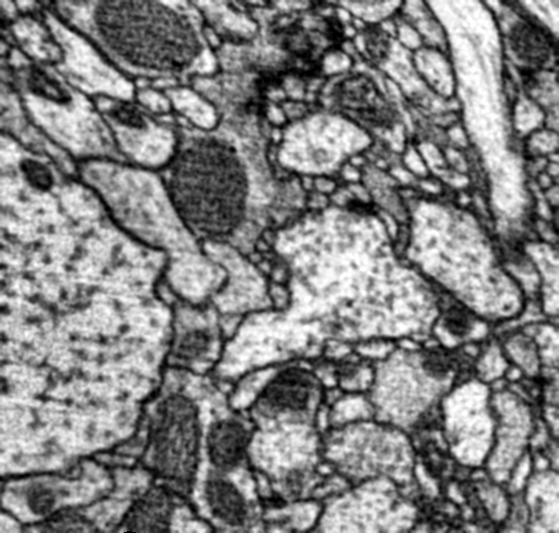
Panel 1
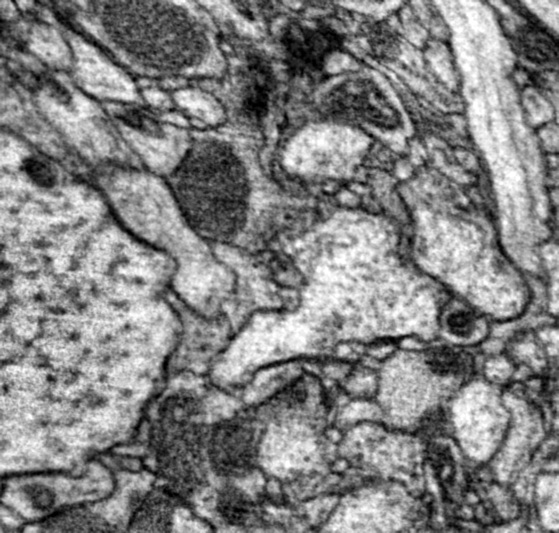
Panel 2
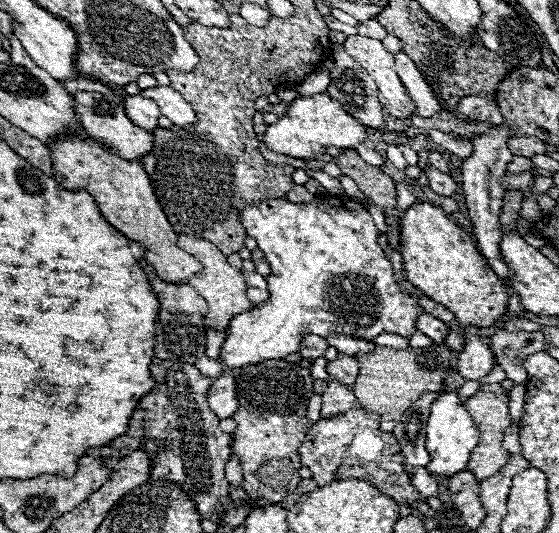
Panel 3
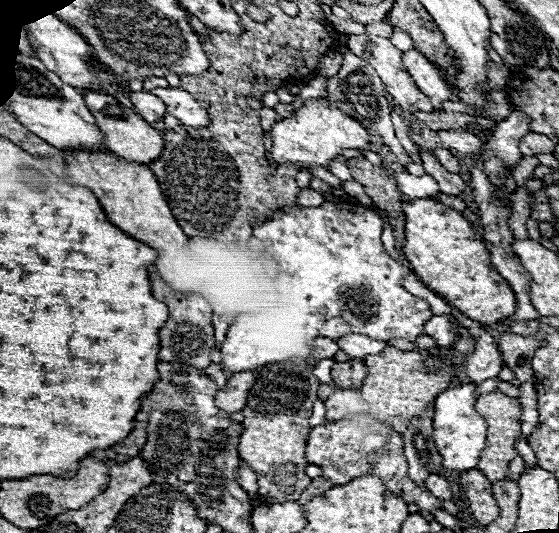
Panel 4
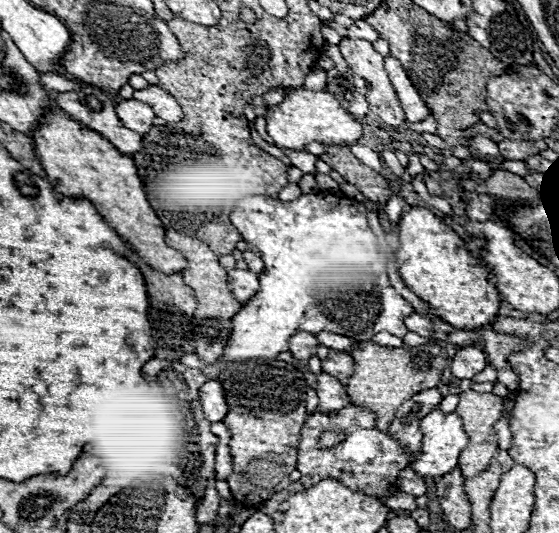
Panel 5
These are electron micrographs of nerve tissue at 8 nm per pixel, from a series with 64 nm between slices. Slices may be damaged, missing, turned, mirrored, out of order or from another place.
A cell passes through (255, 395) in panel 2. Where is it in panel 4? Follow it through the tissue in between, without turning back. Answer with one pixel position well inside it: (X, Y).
(234, 399)

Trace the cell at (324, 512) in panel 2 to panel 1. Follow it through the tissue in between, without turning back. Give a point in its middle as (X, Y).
(294, 517)

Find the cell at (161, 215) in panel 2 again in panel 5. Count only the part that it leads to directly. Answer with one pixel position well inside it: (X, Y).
(78, 163)

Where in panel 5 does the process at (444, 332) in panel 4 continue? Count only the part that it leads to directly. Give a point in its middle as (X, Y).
(417, 323)

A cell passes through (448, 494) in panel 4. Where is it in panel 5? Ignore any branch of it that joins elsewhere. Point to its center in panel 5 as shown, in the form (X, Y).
(411, 482)

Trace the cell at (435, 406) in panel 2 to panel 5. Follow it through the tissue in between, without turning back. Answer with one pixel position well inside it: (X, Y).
(384, 379)

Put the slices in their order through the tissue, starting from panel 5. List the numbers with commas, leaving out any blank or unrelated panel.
5, 3, 4, 1, 2

